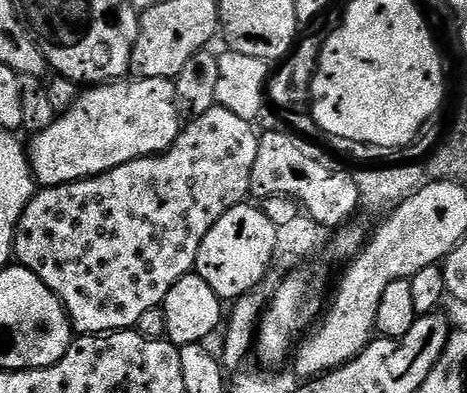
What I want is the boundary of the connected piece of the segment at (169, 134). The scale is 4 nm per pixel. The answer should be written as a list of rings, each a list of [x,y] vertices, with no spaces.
[[[125,78],[81,91],[70,108],[57,115],[54,123],[46,126],[46,130],[35,133],[29,139],[32,141],[27,141],[26,151],[37,185],[53,188],[72,184],[76,180],[89,180],[92,176],[100,176],[131,160],[165,152],[178,138],[181,127],[182,115],[177,108],[176,86],[172,80]]]

